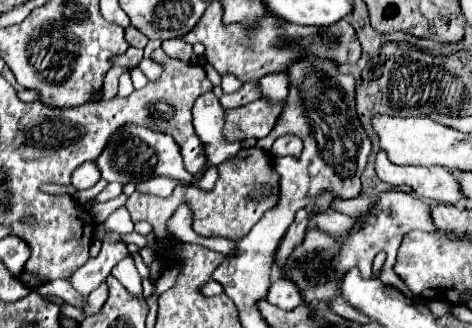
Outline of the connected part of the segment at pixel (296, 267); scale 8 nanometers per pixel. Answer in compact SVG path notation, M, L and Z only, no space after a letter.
M394 190L382 192L378 196L376 208L370 214L358 218L358 224L354 226L354 230L346 240L336 240L320 230L308 230L304 242L294 250L294 256L290 256L286 266L282 268L282 276L296 282L306 302L308 300L332 302L334 298L340 296L336 284L342 272L356 266L364 278L372 278L374 256L386 246L398 246L402 242L402 236L406 236L406 232L412 230L434 232L434 220L430 220L430 206L408 192Z

